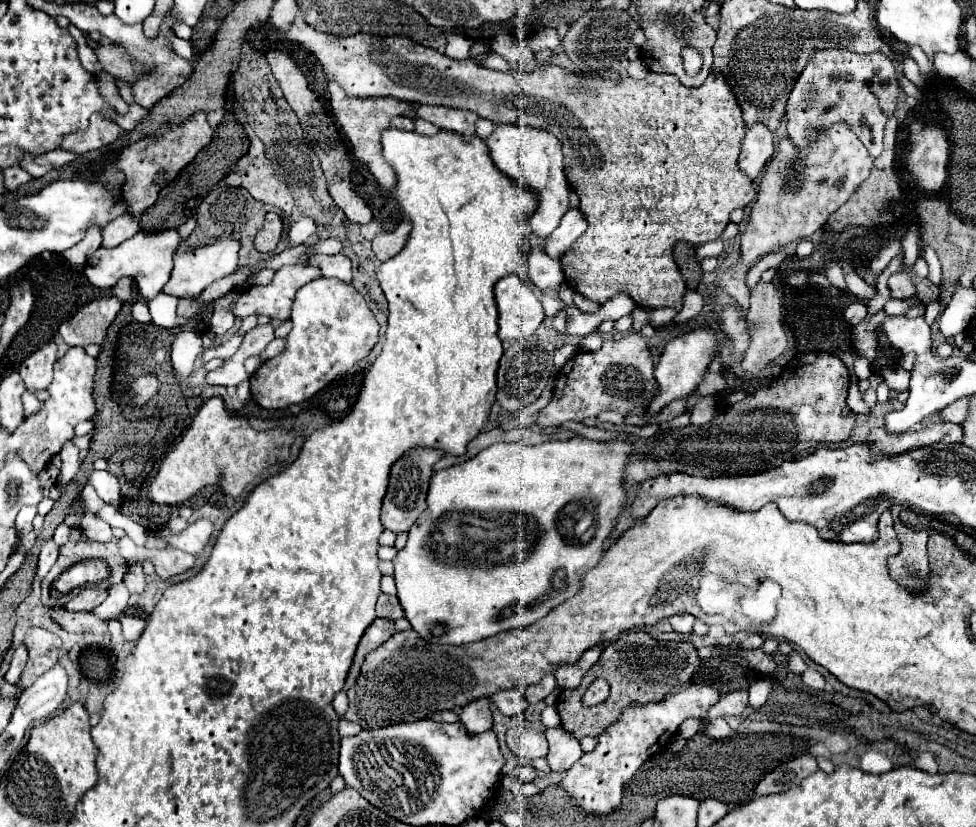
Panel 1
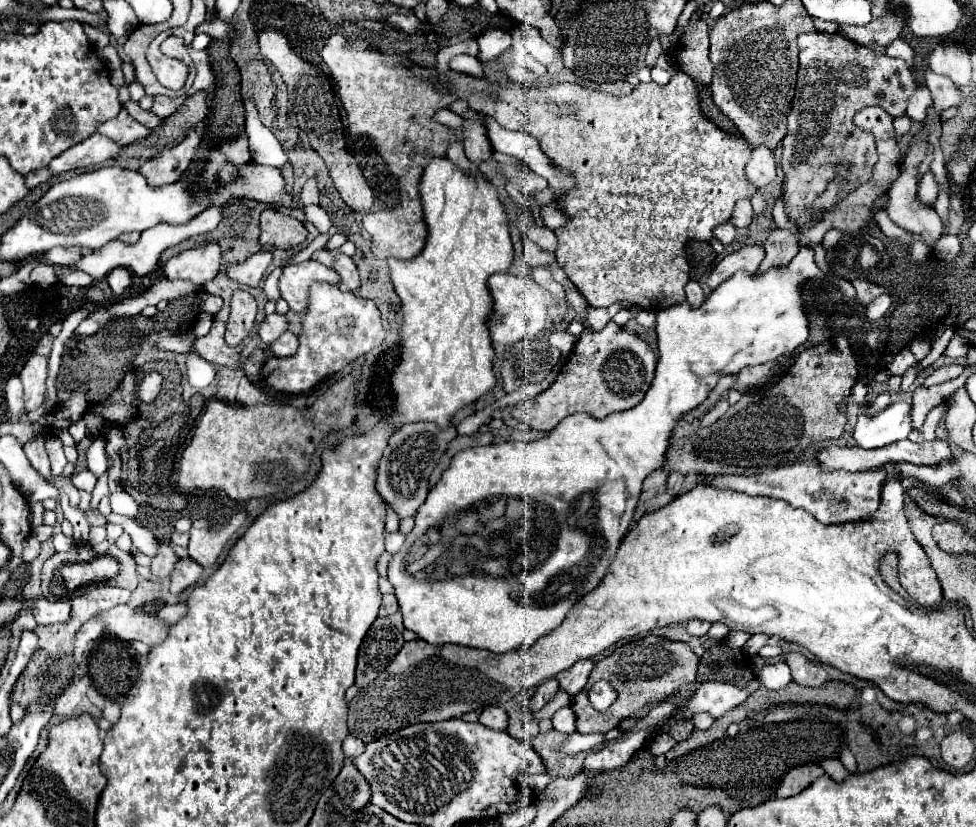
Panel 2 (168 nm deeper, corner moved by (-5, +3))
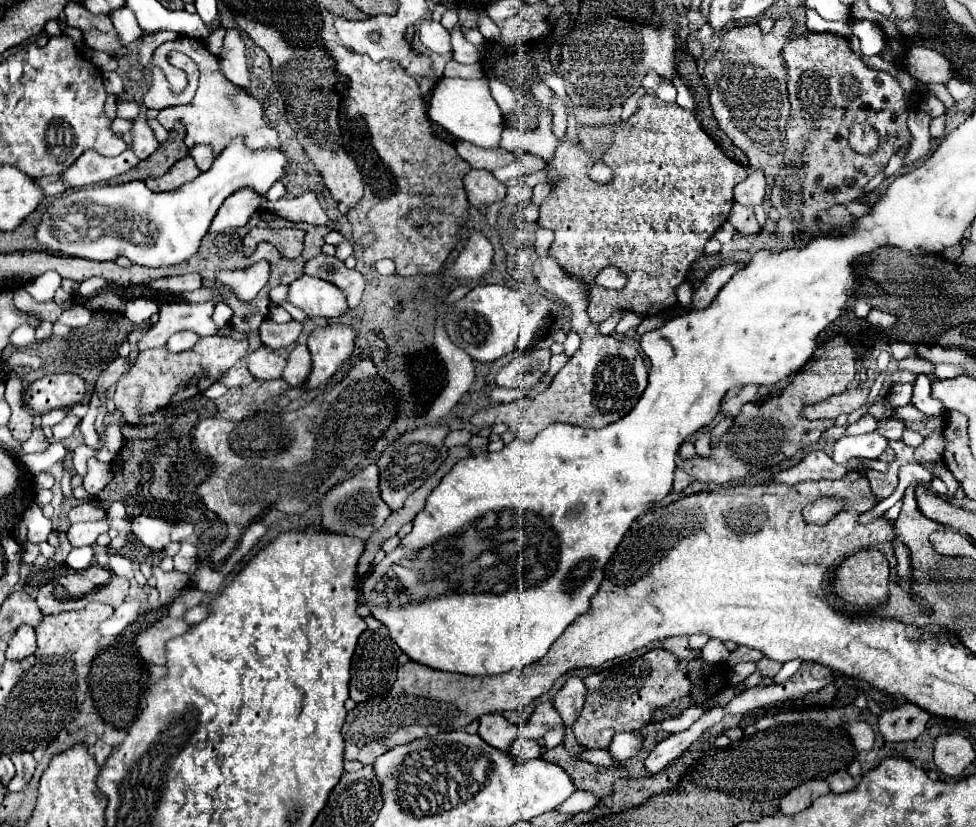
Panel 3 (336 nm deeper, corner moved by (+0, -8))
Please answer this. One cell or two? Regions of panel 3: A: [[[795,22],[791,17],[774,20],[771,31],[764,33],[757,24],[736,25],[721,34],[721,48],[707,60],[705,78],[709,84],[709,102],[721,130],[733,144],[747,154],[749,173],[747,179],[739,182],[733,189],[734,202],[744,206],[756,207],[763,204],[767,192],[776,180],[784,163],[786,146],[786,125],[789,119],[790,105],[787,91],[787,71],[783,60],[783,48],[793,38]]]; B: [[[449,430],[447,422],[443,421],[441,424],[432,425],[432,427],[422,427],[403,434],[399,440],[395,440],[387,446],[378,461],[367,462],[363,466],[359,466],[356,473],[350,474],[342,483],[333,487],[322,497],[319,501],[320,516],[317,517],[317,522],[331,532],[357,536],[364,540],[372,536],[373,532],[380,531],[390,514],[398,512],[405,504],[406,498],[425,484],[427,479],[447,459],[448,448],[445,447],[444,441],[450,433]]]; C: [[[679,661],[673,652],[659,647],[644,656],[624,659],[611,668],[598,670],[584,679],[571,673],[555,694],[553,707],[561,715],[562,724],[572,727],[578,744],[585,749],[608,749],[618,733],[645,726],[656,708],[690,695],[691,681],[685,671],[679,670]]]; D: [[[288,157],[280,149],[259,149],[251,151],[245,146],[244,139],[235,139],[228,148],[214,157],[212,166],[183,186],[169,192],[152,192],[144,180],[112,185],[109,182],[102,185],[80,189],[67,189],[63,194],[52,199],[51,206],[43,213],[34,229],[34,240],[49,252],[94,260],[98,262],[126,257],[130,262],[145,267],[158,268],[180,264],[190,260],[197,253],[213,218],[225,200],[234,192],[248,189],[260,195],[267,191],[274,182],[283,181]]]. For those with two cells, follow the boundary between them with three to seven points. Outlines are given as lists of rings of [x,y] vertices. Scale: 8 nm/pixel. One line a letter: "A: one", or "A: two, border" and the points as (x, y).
A: two, border (749, 170), (758, 168), (764, 174), (769, 187)
B: two, border (376, 461), (380, 498), (392, 511)
C: two, border (584, 679), (584, 702), (572, 726)
D: one

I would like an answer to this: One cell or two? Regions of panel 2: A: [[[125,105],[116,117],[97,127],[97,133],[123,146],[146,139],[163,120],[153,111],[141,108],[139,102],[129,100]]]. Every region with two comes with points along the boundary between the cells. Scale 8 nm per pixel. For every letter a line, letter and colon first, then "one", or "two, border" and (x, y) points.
A: two, border (125, 108), (133, 118), (147, 126), (150, 130)

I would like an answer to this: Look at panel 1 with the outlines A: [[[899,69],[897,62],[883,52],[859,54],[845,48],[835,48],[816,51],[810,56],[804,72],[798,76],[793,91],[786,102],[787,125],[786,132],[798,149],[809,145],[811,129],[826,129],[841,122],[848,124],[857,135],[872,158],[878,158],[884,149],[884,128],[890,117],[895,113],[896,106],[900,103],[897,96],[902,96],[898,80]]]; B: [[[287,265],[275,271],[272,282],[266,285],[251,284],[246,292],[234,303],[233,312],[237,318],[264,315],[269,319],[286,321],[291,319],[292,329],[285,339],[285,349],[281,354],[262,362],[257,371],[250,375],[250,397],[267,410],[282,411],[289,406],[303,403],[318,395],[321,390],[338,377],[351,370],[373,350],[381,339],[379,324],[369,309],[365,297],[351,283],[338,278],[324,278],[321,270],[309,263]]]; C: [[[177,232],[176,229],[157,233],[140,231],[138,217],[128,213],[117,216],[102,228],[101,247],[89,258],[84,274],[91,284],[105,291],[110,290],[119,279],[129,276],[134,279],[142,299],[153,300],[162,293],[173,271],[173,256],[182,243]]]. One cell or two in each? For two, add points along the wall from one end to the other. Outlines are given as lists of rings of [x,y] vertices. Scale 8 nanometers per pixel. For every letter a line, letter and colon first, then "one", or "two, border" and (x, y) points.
A: one
B: two, border (321, 277), (308, 281), (294, 294), (290, 318)
C: two, border (140, 231), (137, 231), (114, 247), (101, 247)

